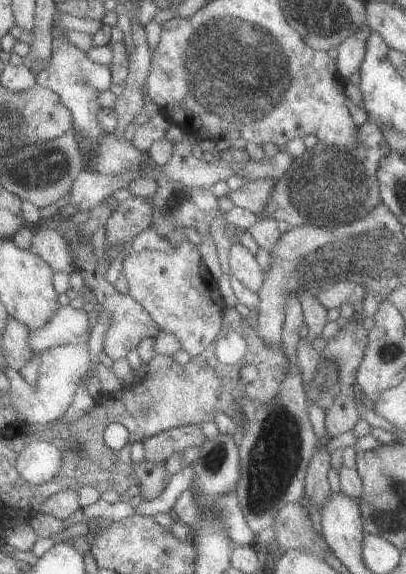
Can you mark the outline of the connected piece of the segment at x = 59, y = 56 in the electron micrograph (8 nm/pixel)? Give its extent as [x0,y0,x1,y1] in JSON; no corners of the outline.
[35,31,111,153]

